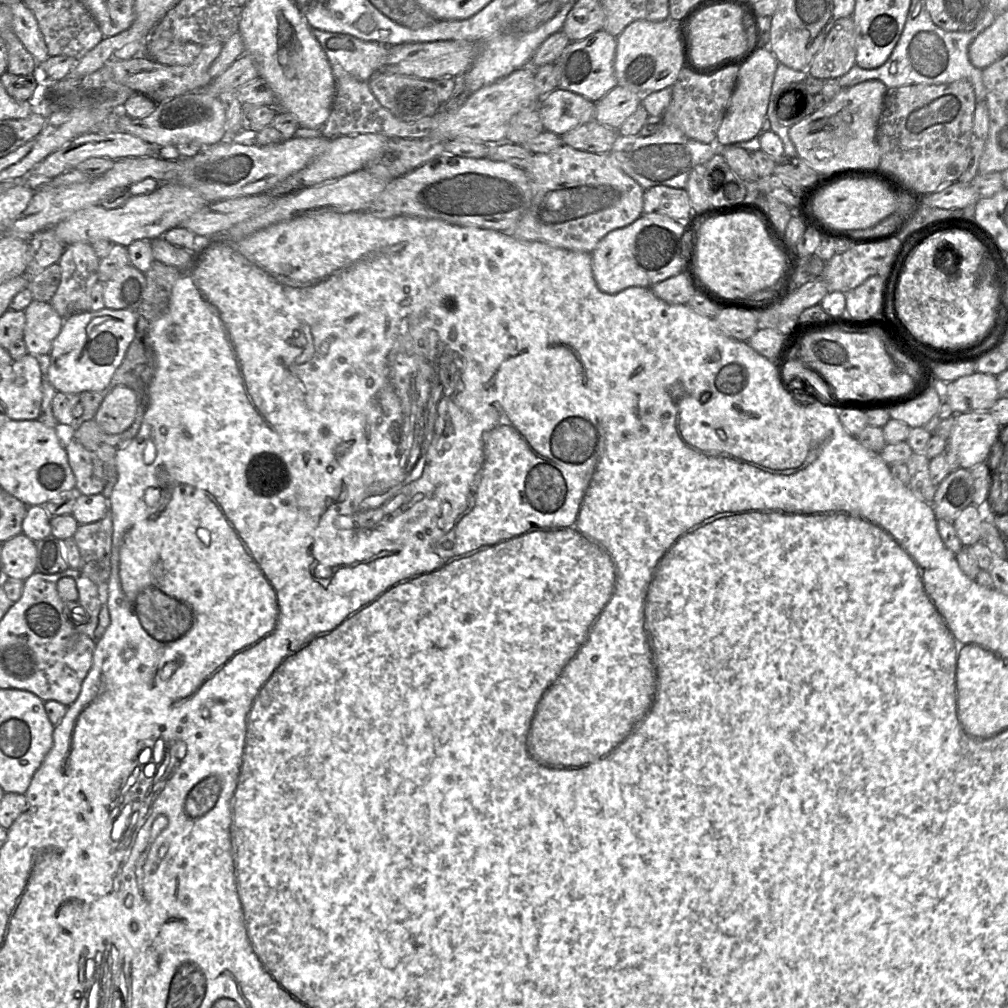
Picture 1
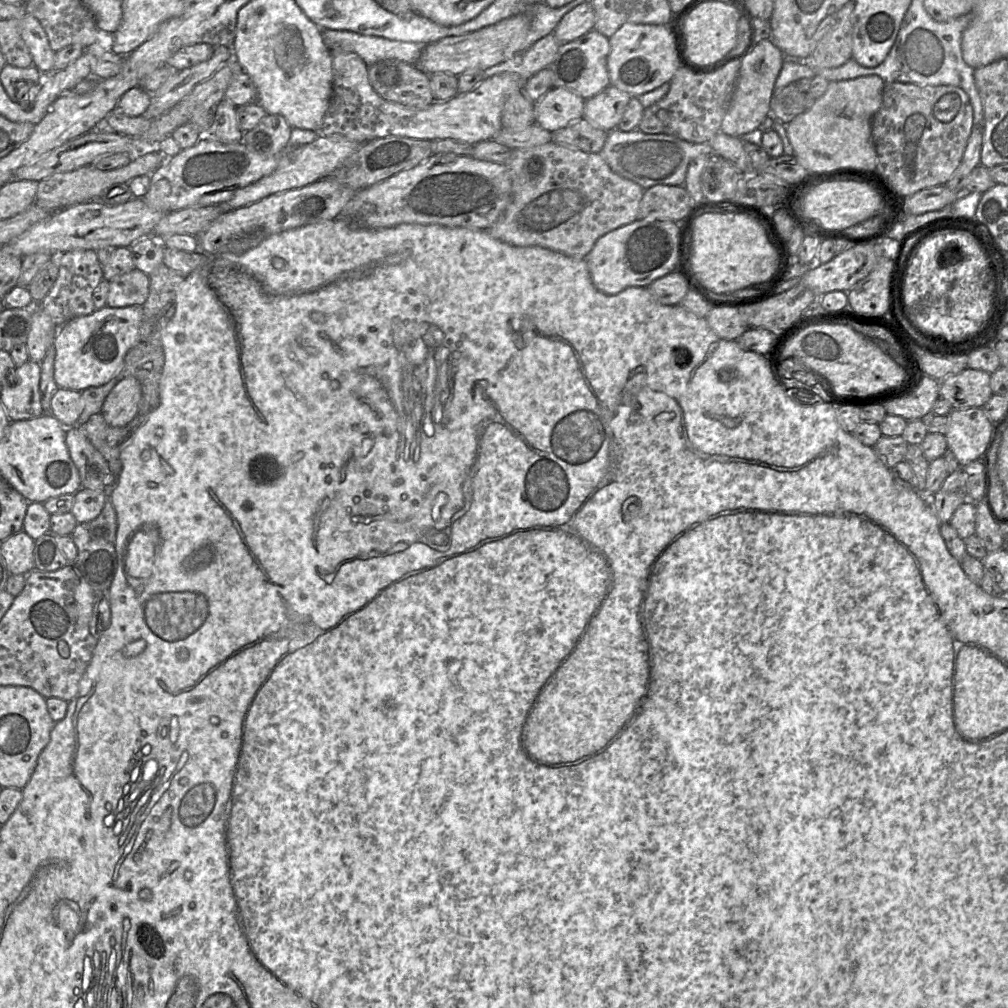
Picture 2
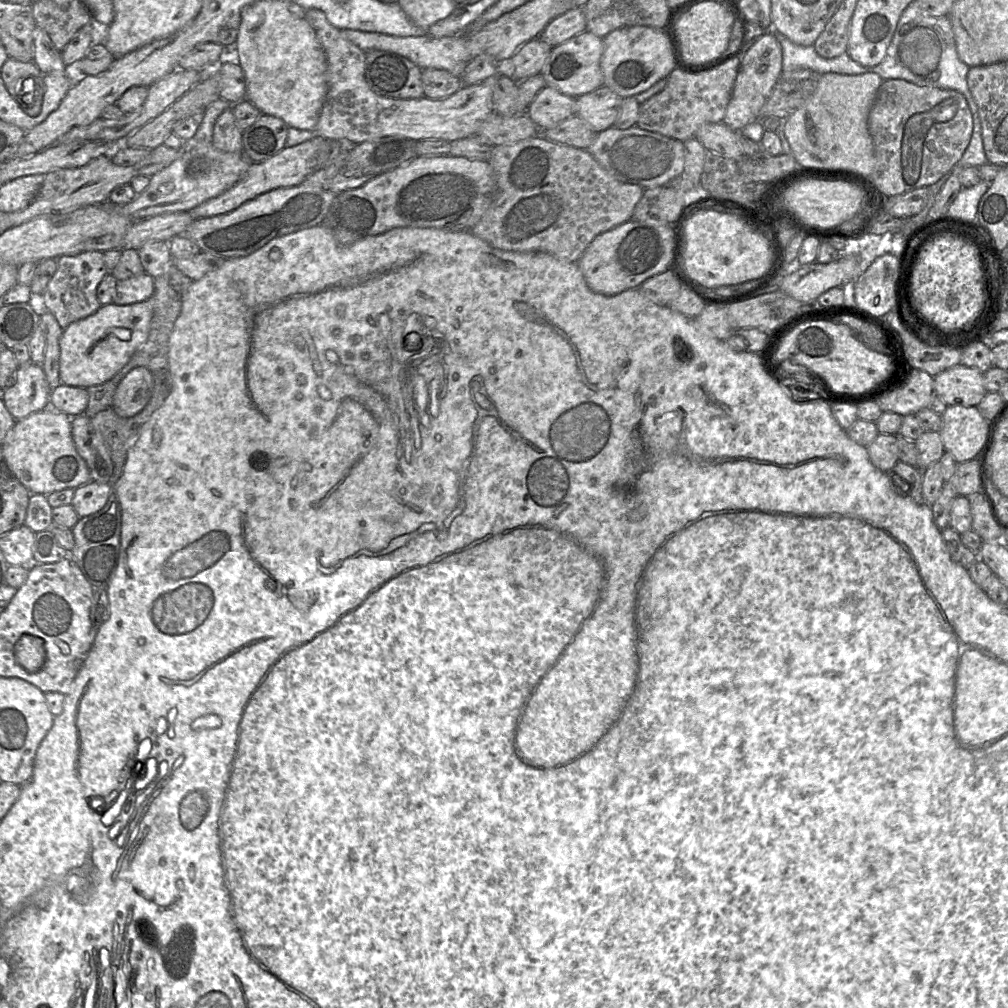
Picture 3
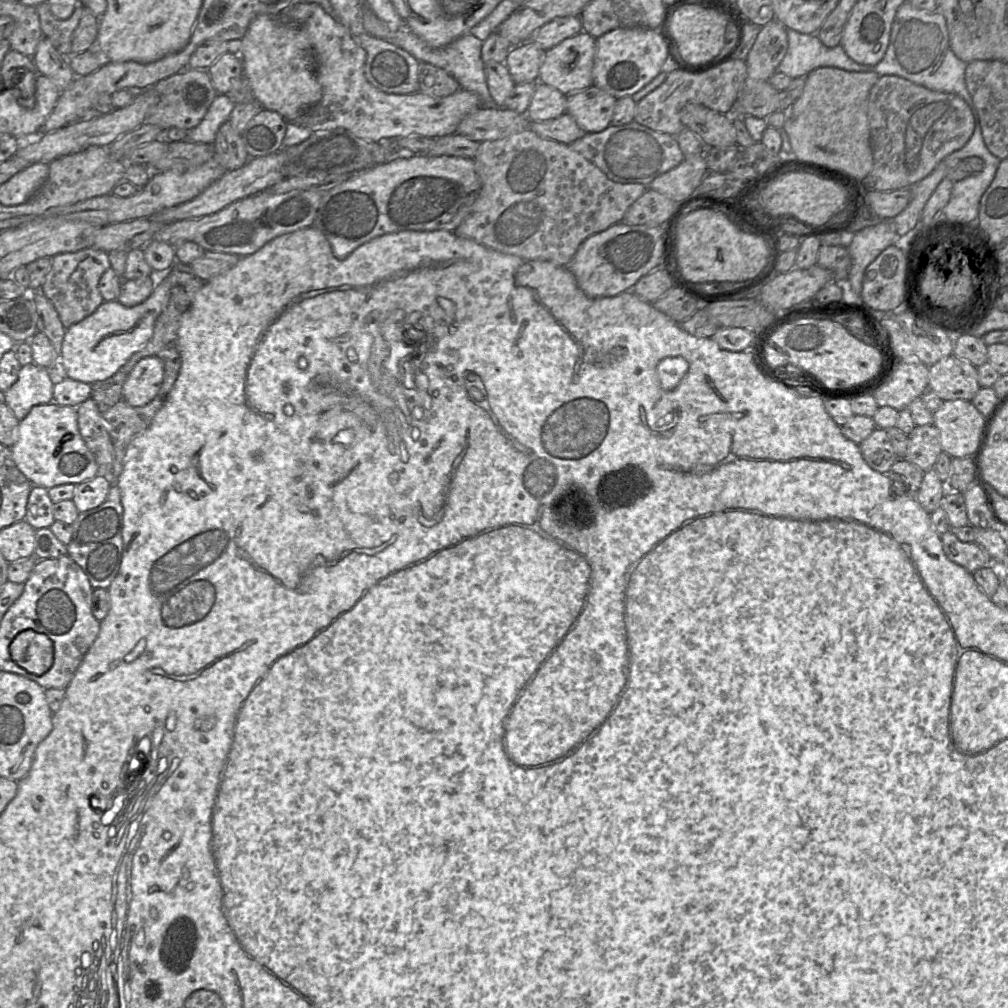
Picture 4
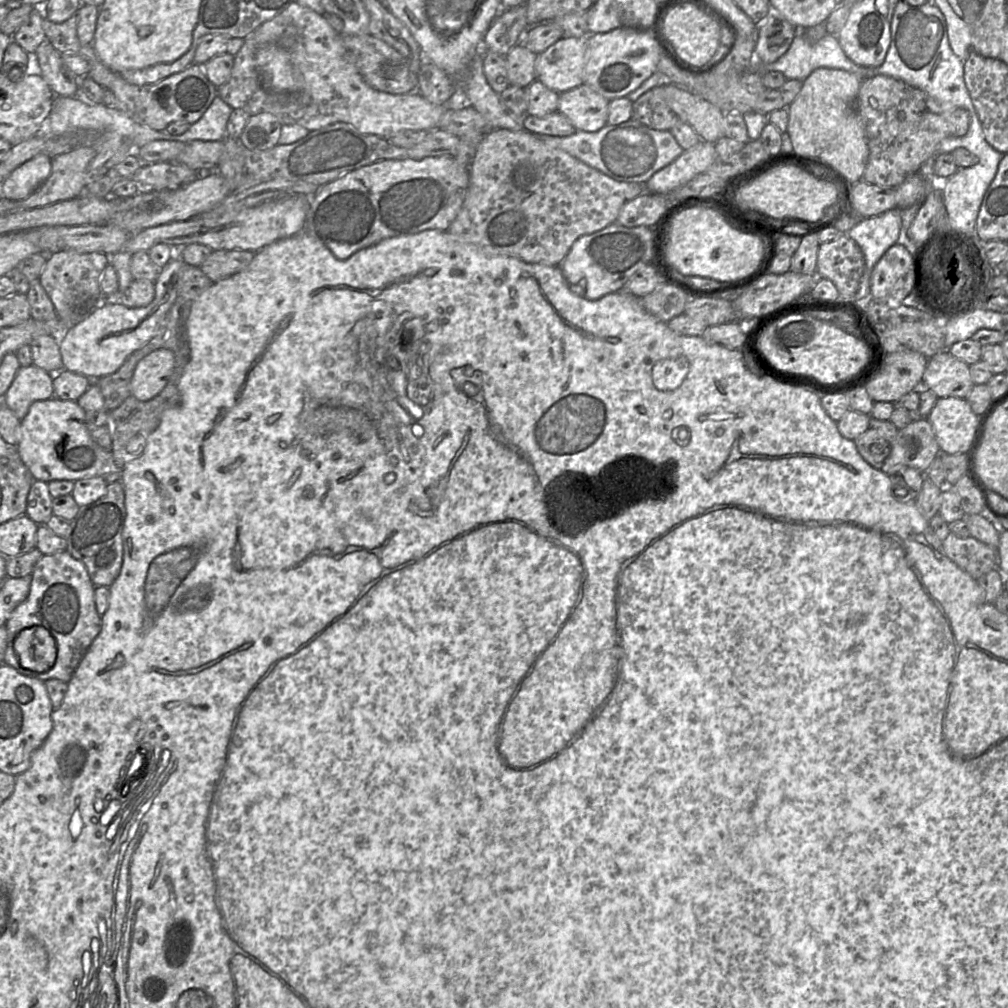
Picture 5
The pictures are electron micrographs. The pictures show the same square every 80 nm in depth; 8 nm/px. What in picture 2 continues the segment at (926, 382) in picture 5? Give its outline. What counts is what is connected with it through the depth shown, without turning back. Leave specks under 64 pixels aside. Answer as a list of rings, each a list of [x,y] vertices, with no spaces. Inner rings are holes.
[[[967,367],[963,371],[939,381],[940,396],[948,401],[951,409],[983,408],[993,395],[990,377],[991,374],[986,371]]]

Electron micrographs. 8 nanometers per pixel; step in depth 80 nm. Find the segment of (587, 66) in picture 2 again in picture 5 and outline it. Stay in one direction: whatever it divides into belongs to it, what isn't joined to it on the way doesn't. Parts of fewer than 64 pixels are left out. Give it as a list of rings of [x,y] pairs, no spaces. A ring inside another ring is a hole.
[[[564,36],[542,53],[535,65],[536,80],[558,93],[584,83],[587,37]]]

